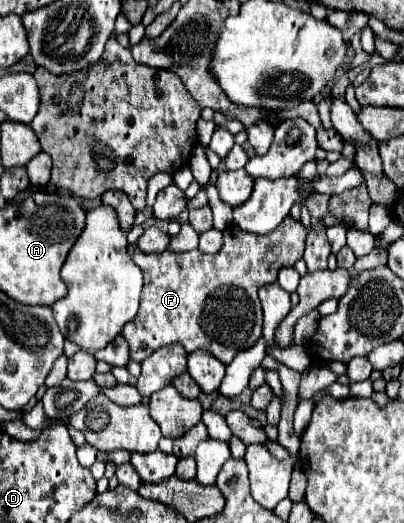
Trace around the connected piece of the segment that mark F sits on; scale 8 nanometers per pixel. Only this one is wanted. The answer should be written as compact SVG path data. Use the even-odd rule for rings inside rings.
M286 217L266 235L228 227L224 231L224 245L214 257L200 253L200 249L184 253L170 249L144 253L138 245L128 245L130 257L144 273L140 311L122 329L122 337L130 347L130 357L134 361L144 361L158 347L178 343L188 353L204 349L228 365L238 351L252 347L262 335L258 289L276 281L282 267L292 267L302 259L306 233L304 225L292 217Z

